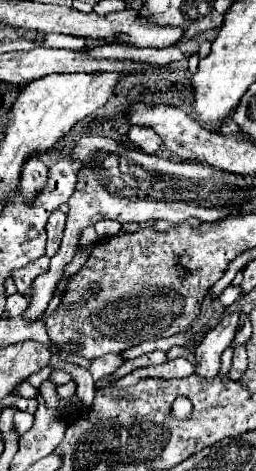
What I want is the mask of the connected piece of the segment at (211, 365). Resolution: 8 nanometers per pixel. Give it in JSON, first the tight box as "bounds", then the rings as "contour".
{"bounds":[196,311,240,379],"contour":[[[240,311],[224,315],[222,321],[212,331],[206,333],[206,337],[196,349],[196,361],[198,361],[196,375],[204,379],[214,379],[218,375],[220,357],[224,349],[232,343],[238,325],[240,325]]]}

